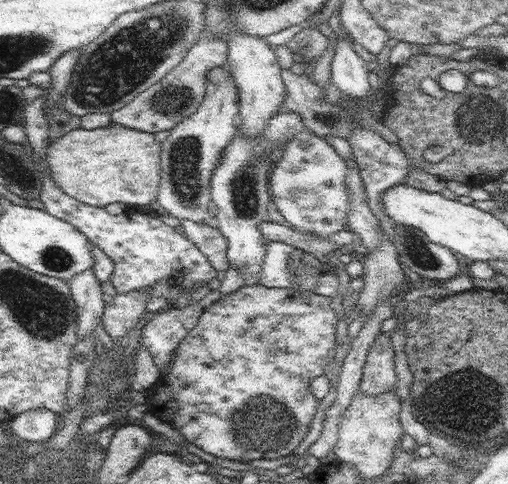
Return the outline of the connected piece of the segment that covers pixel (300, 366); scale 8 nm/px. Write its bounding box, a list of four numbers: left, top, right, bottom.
[146,284,339,462]

